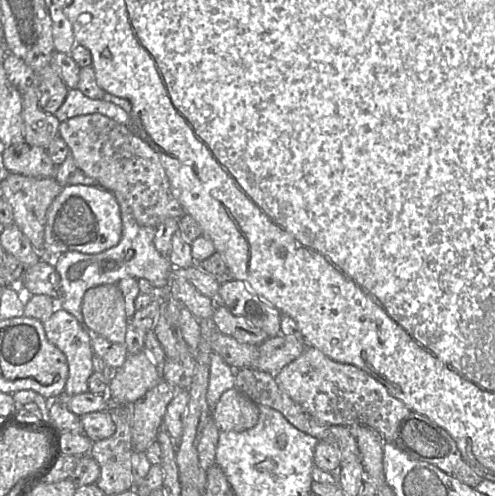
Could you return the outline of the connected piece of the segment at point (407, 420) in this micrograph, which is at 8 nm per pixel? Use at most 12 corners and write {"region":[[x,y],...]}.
{"region":[[417,412],[391,443],[451,475],[462,460],[451,435]]}

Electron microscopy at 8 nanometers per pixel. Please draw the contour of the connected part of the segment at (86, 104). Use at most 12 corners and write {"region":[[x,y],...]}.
{"region":[[78,88],[68,90],[54,113],[62,122],[93,113],[128,127],[130,115],[102,99],[89,98]]}

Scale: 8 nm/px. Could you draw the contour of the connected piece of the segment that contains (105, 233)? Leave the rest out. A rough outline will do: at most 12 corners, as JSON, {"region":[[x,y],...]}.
{"region":[[68,184],[47,209],[45,255],[97,254],[122,237],[119,202]]}

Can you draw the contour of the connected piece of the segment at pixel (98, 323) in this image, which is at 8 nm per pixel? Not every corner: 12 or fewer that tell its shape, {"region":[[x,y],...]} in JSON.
{"region":[[117,284],[88,289],[86,325],[125,344],[130,323]]}

